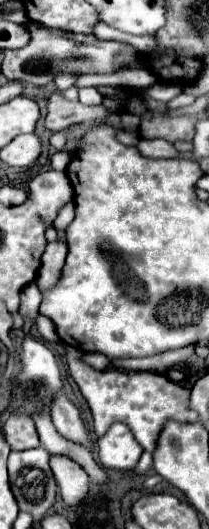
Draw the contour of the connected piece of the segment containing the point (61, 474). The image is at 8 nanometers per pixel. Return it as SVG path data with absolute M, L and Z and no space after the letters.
M51 456L49 462L65 504L73 506L85 500L89 492L89 476L85 470L67 456Z

